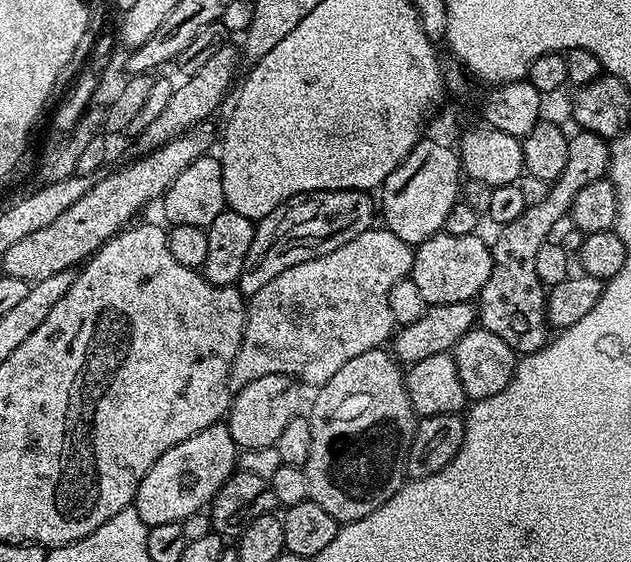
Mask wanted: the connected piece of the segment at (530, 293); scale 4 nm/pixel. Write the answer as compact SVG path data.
M580 130L575 134L577 136L573 135L568 141L566 170L549 183L546 198L537 205L528 206L518 218L514 218L514 222L499 229L500 237L491 245L492 273L478 297L479 327L490 330L490 334L498 334L498 338L513 346L528 344L528 352L537 352L550 339L550 328L546 323L546 286L532 270L538 246L553 235L552 227L571 213L578 190L608 175L609 141L593 132Z

